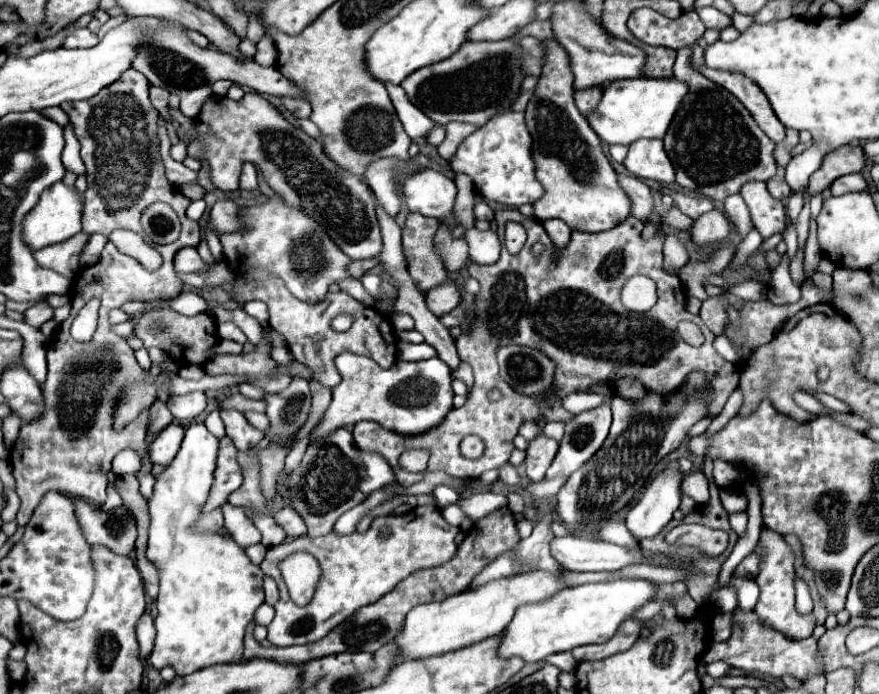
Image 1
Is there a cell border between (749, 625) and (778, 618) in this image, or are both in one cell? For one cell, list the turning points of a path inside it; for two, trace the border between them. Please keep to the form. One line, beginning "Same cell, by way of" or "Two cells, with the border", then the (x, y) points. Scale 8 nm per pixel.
Two cells, with the border (753, 611), (764, 625), (778, 630), (784, 637), (791, 640), (801, 641), (812, 636)

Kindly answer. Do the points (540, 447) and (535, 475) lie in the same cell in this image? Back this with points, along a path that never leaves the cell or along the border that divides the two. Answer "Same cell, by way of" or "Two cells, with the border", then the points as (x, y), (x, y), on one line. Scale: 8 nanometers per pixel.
Same cell, by way of (541, 465)

